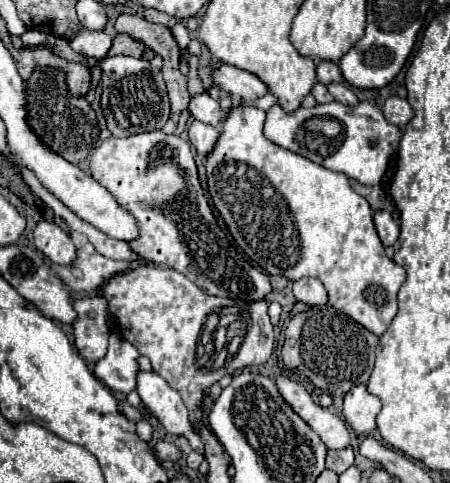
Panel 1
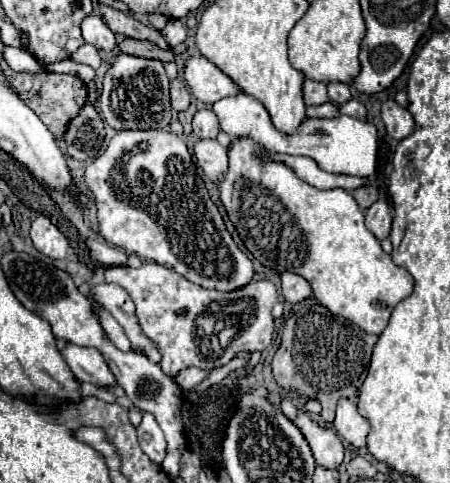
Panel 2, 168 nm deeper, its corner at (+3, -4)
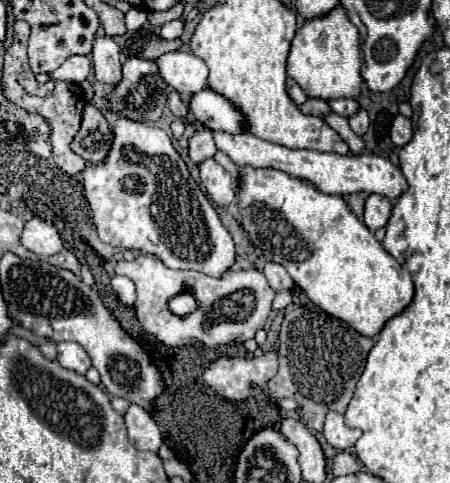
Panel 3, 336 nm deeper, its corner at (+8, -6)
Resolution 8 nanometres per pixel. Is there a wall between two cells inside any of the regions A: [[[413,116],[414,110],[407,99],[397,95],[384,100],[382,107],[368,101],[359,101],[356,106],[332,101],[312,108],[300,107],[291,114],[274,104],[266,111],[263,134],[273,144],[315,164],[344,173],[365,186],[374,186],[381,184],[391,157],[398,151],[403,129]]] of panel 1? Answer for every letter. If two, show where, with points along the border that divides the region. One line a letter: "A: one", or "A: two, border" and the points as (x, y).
A: two, border (380, 107), (383, 117), (402, 131)

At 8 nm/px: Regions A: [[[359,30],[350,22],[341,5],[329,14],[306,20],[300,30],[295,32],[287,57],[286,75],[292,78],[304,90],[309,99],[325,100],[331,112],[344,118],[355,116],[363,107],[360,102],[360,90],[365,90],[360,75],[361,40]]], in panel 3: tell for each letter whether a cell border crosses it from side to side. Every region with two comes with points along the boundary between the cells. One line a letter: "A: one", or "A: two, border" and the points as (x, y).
A: two, border (359, 100), (351, 97), (339, 97), (327, 101)

